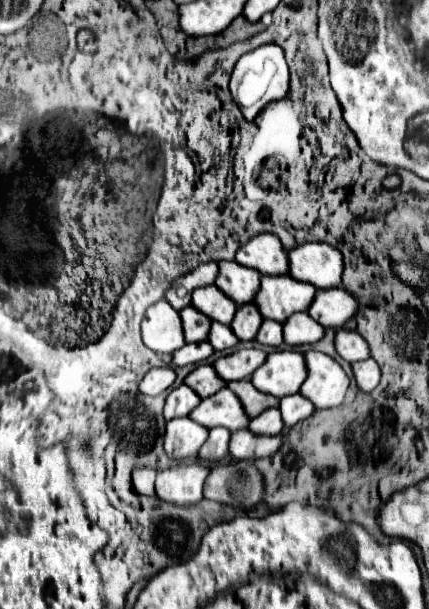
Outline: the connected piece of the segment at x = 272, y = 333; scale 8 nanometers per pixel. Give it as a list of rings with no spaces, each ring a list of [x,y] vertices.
[[[264,320],[258,334],[256,334],[256,340],[266,346],[280,346],[284,342],[282,324],[274,322],[274,320]]]

